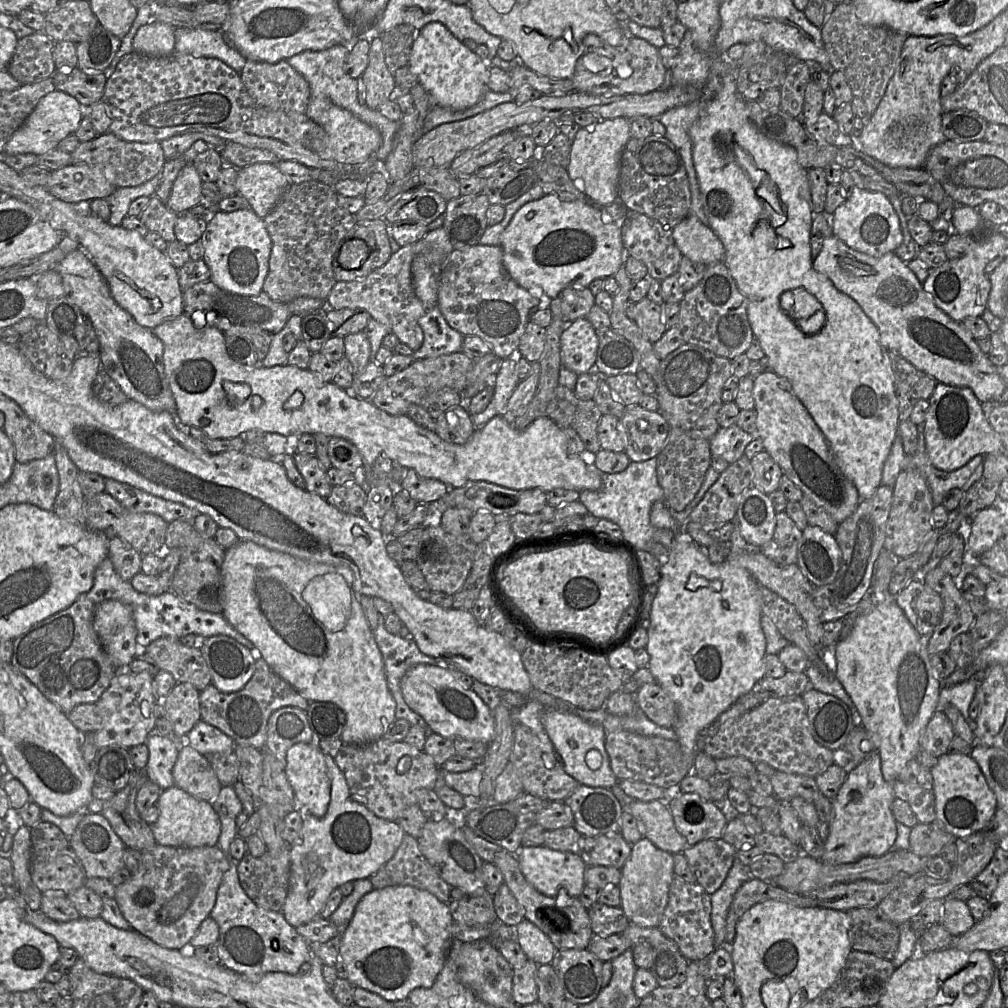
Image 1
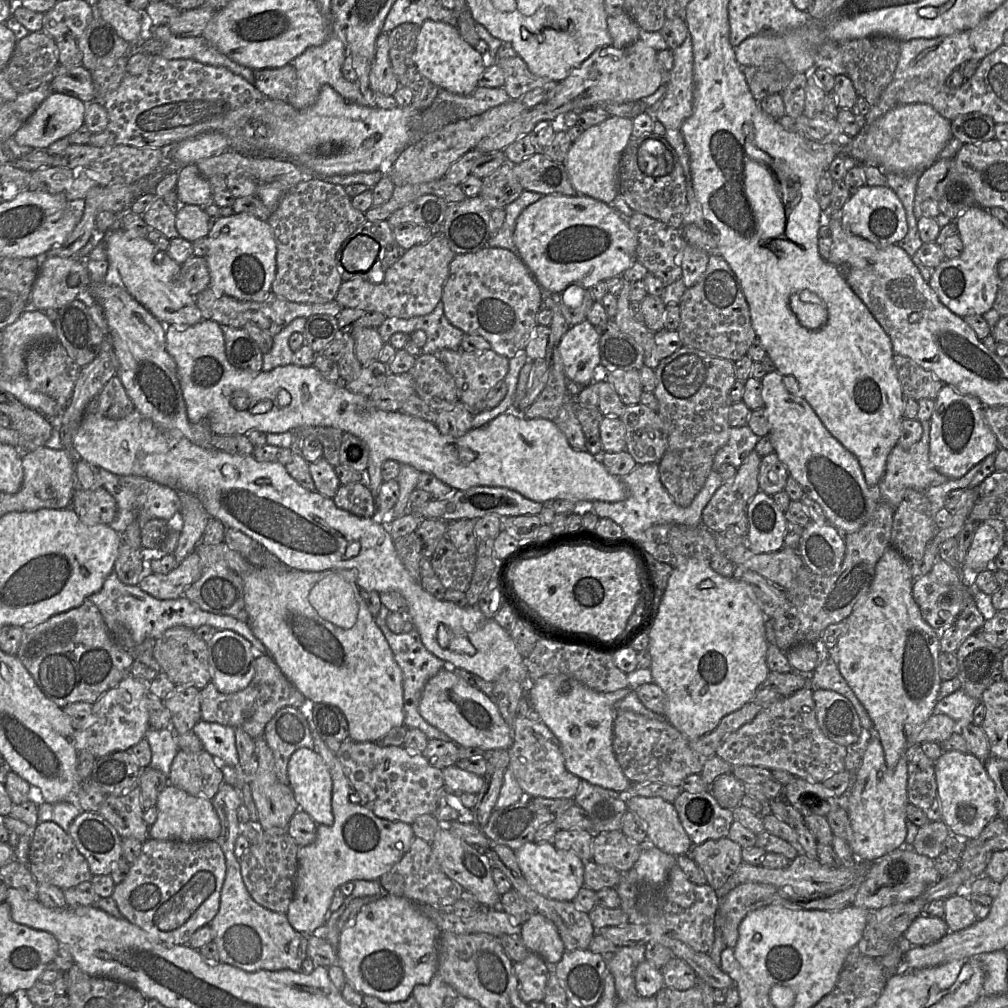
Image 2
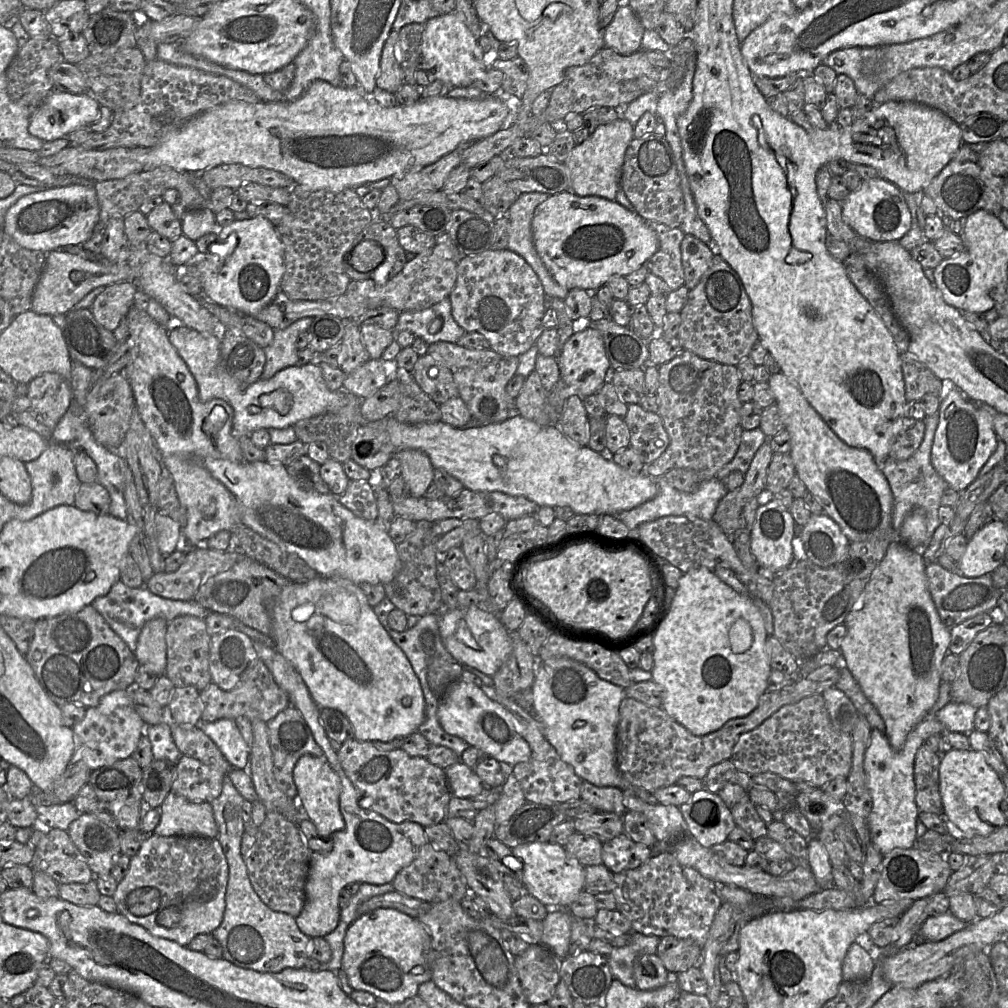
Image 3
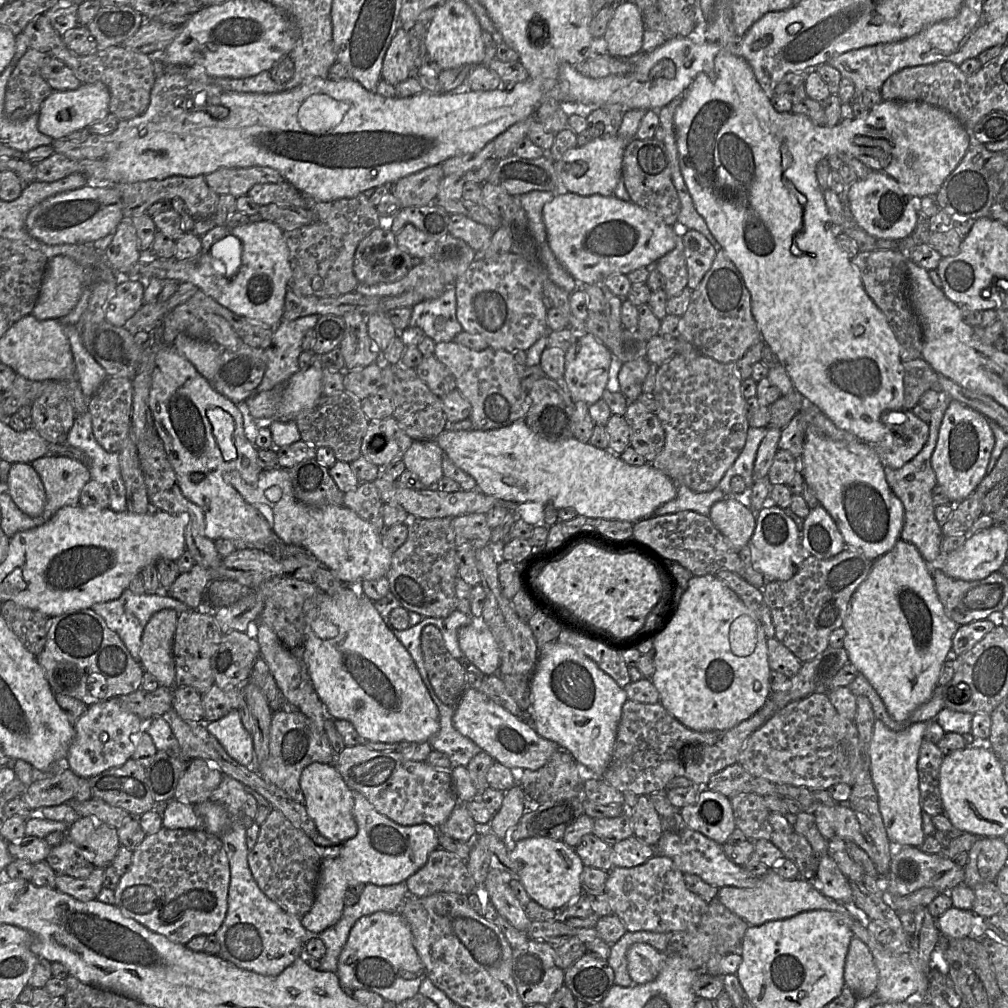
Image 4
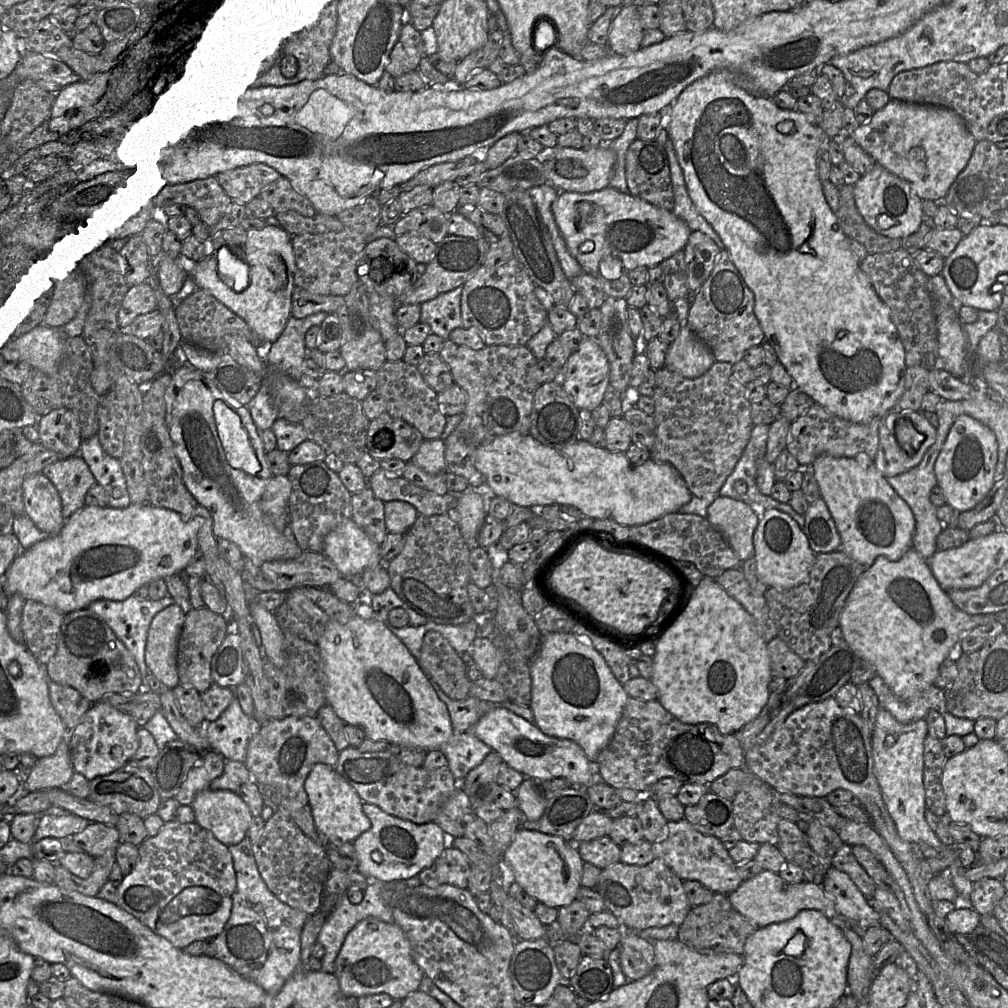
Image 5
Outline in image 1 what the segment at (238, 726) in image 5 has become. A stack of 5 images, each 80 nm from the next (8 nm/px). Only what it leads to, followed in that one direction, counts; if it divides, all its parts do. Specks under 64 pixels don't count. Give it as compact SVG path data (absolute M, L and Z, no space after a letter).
M200 720L185 736L185 742L203 755L235 752L235 742L218 728Z

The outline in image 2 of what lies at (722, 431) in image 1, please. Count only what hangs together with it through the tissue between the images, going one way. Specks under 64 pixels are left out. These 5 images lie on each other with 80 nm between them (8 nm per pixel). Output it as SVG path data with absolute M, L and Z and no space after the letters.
M748 426L731 427L729 441L714 455L712 470L718 472L723 464L738 468L754 450L759 439Z

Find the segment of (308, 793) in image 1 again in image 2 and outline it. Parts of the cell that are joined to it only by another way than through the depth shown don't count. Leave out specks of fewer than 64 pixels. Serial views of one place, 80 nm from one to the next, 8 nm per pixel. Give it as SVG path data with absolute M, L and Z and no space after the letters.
M300 748L288 763L289 786L300 810L306 812L318 825L332 825L332 777L322 757L314 749Z

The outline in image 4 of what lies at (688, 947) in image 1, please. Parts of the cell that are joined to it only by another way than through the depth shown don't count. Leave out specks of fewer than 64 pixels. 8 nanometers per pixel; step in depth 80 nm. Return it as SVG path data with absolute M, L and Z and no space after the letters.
M655 854L639 866L612 867L608 872L604 892L609 897L613 914L619 917L628 932L685 931L700 922L709 905L687 888L684 874L674 862L659 854Z

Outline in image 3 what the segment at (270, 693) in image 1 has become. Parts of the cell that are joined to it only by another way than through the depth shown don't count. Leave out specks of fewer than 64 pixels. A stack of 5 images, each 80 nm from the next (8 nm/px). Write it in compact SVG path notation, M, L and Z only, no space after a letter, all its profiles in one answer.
M257 659L246 678L233 690L224 691L217 684L210 683L200 691L202 702L202 722L215 722L220 719L236 719L245 716L249 720L260 719L266 723L279 712L290 706L288 695L279 687L265 663Z

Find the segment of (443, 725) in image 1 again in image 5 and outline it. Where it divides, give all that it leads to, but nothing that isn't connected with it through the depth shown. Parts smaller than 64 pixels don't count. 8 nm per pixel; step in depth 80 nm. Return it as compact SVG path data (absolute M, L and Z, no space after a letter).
M497 707L487 712L476 723L474 733L498 753L505 764L521 772L525 778L537 782L563 778L574 788L587 788L604 782L597 763L590 761L577 743L547 736L534 723L506 708Z

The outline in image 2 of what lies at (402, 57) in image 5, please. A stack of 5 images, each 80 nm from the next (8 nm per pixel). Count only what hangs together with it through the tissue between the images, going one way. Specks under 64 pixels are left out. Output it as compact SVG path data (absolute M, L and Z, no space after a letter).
M381 33L376 40L375 57L369 73L369 84L374 94L394 96L400 88L389 58L388 35Z

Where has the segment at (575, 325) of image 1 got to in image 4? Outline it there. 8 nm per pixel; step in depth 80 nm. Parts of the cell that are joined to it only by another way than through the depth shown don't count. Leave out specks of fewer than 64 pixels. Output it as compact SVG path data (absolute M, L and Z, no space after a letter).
M587 333L577 337L565 352L565 370L562 378L562 383L574 403L583 401L590 405L602 398L602 394L609 382L611 362L612 353L594 335Z

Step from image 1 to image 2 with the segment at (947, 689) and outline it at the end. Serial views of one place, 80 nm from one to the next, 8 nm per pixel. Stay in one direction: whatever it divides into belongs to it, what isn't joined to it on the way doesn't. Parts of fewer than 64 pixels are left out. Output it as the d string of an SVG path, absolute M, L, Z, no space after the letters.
M962 689L937 701L934 713L945 714L952 718L958 727L973 722L973 712L979 705L980 700L967 695Z

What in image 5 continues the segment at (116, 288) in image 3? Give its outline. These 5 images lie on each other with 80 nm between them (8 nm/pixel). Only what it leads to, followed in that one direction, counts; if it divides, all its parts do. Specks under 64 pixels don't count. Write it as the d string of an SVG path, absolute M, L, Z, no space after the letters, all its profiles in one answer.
M148 282L130 286L117 313L120 329L127 327L137 316L157 309L154 291Z

